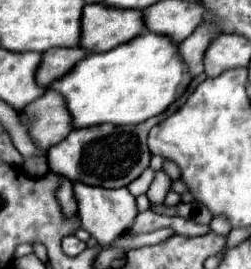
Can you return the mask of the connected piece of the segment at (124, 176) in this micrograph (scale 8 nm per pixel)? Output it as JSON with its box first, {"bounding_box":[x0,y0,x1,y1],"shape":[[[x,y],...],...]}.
{"bounding_box":[49,115,165,187],"shape":[[[163,115],[151,117],[145,123],[139,125],[99,125],[99,127],[87,127],[87,129],[75,129],[69,133],[67,139],[53,145],[49,149],[49,165],[51,171],[57,175],[65,175],[71,181],[81,181],[85,185],[97,185],[97,187],[127,187],[133,179],[137,179],[151,161],[151,151],[147,147],[147,135],[149,129],[155,127],[165,119]]]}

